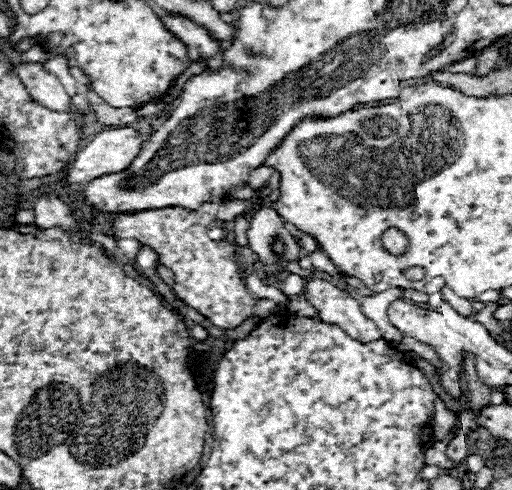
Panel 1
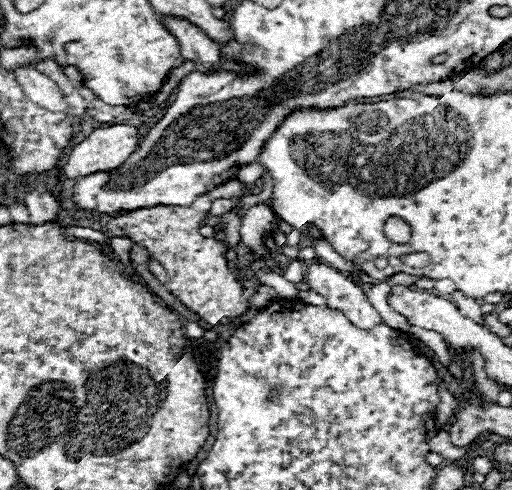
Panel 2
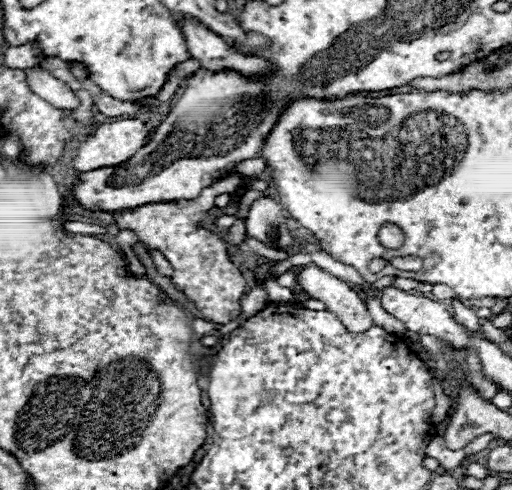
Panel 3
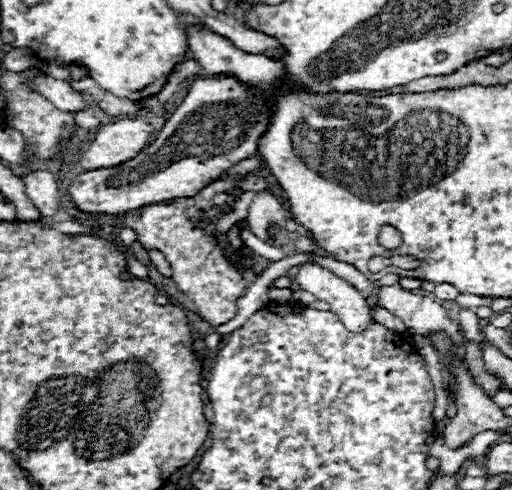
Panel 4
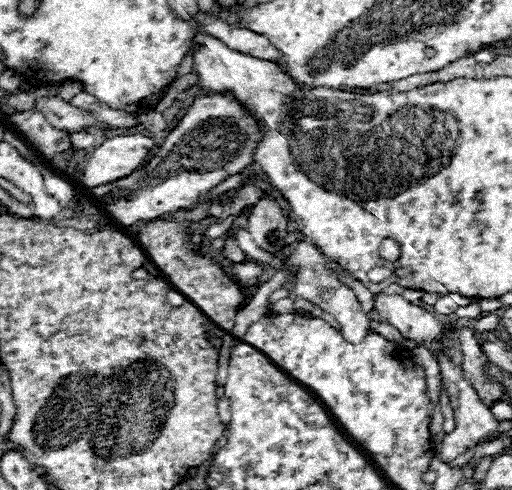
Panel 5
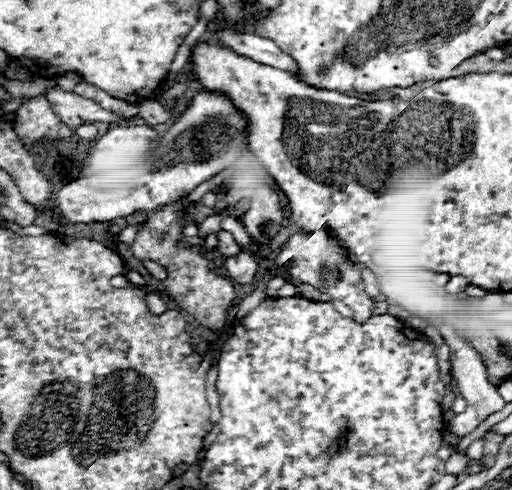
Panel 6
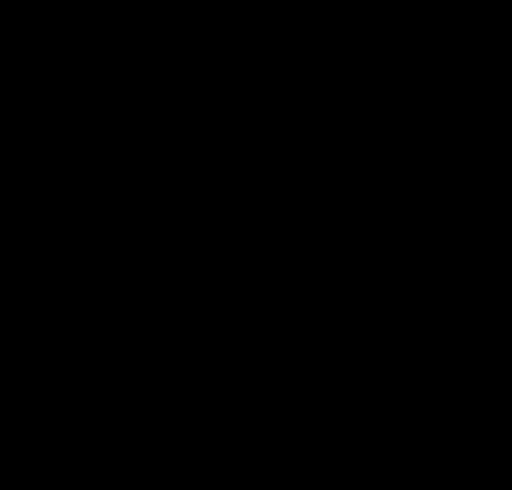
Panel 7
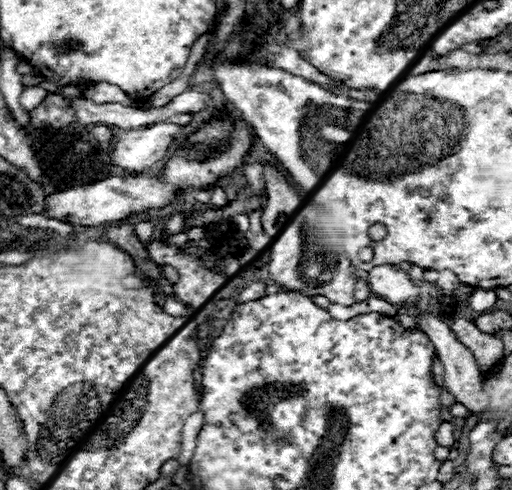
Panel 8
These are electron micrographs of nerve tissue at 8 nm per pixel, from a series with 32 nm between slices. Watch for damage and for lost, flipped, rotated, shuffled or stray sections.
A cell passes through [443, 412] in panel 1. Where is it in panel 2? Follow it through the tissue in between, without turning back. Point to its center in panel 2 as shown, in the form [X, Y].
[448, 405]

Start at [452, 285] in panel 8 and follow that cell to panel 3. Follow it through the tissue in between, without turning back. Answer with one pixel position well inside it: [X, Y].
[442, 292]

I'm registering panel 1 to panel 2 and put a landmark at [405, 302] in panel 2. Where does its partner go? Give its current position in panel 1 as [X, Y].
[402, 314]

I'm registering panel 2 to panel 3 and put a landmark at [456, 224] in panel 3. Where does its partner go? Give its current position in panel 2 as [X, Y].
[461, 219]

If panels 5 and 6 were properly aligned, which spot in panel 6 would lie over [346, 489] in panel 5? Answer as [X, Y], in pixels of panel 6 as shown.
[331, 489]

